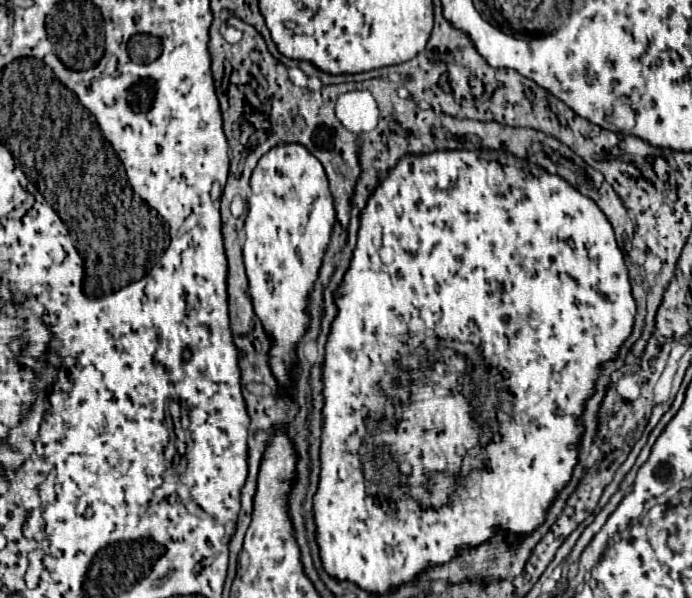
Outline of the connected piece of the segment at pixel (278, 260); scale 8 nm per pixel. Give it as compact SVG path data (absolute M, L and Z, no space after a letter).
M282 144L264 154L250 184L252 196L248 200L244 242L250 296L254 298L254 308L258 310L264 330L274 338L270 350L272 370L280 382L290 384L288 368L296 362L294 348L305 335L310 321L304 310L306 298L318 277L336 212L322 164L300 144Z

